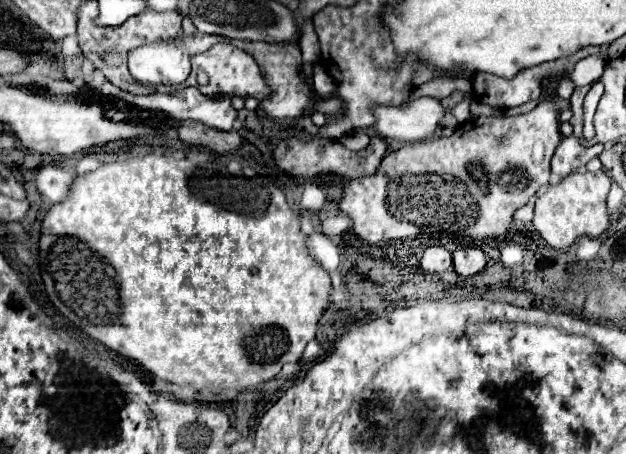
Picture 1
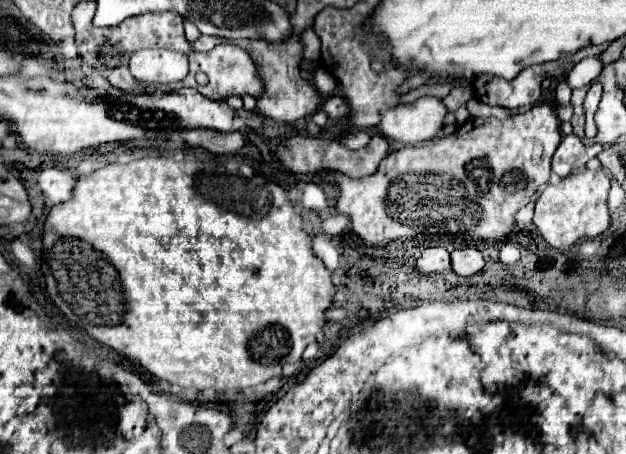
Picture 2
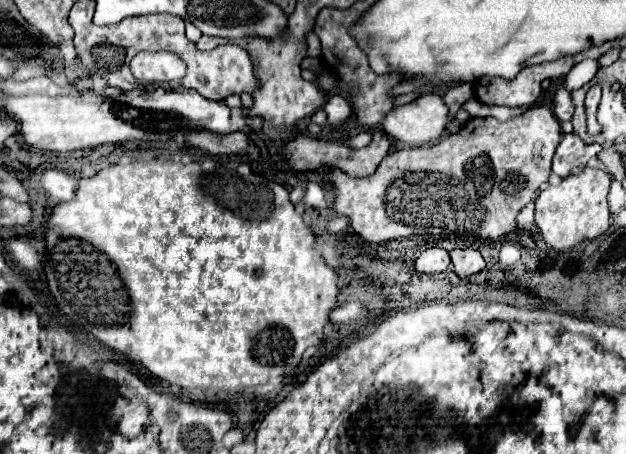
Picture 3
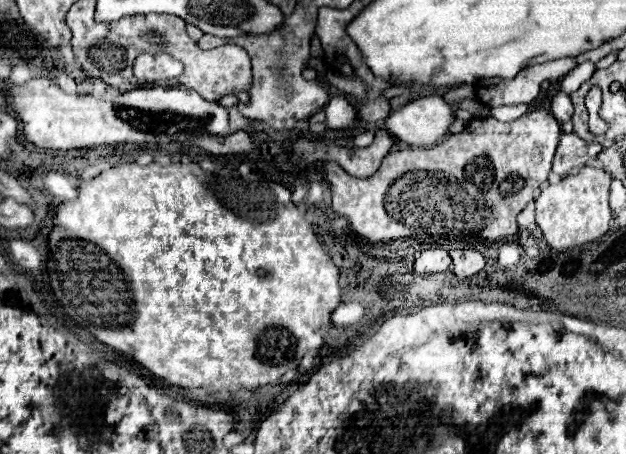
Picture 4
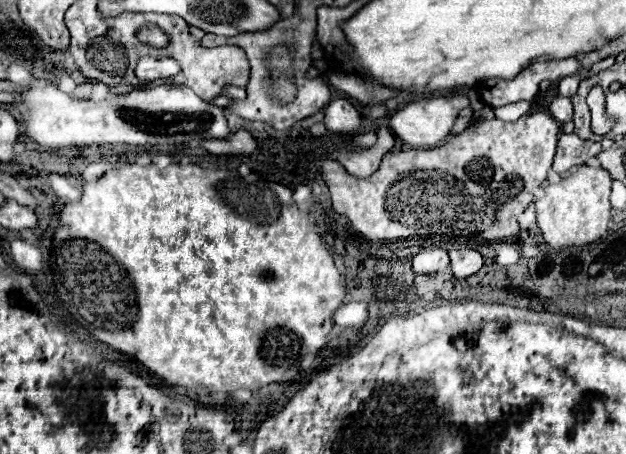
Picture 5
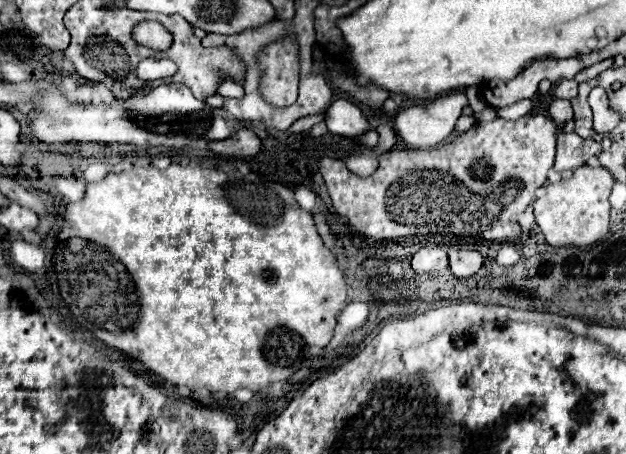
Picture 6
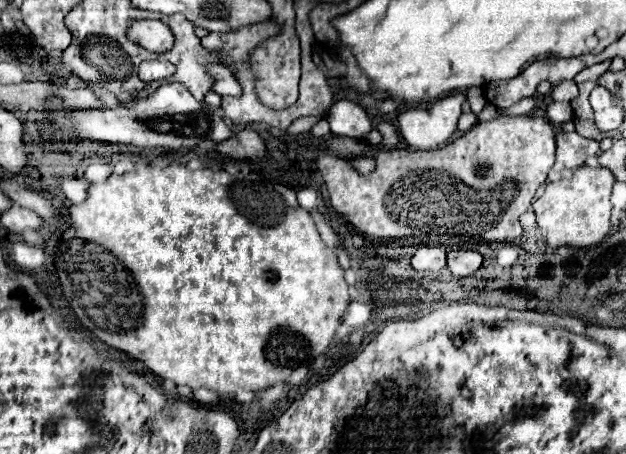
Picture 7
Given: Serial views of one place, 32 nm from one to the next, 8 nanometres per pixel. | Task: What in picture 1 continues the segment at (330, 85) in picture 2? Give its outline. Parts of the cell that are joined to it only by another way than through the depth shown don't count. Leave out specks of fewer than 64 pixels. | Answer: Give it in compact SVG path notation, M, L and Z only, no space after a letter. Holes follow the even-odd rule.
M320 64L314 66L314 76L312 76L312 80L314 80L314 90L316 90L316 94L318 94L320 100L324 100L324 98L326 98L330 92L334 92L334 88L336 88L334 78L330 78L330 74L328 74Z

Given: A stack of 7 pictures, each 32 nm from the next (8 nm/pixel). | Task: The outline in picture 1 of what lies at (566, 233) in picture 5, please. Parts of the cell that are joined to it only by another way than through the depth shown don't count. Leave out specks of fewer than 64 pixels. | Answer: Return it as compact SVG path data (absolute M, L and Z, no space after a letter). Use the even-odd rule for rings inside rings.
M602 170L566 176L560 184L550 186L546 194L536 200L536 212L534 212L536 230L554 248L572 246L582 236L590 238L600 236L610 224L606 210L608 190L610 190L610 176Z

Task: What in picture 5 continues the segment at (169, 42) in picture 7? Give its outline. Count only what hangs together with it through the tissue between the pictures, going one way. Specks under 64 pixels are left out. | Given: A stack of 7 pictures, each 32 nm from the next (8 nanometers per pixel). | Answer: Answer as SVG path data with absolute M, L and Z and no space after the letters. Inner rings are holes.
M144 26L142 30L138 30L138 40L146 42L148 46L162 48L162 46L168 46L170 38L162 30L158 30L158 26Z

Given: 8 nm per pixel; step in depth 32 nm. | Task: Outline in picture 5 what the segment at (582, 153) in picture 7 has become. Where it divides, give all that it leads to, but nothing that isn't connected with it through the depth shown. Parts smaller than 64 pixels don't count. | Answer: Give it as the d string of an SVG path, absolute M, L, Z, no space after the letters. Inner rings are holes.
M560 134L552 170L556 170L558 174L570 172L576 166L584 166L586 160L596 156L600 150L602 150L602 146L596 142L582 140L576 134Z

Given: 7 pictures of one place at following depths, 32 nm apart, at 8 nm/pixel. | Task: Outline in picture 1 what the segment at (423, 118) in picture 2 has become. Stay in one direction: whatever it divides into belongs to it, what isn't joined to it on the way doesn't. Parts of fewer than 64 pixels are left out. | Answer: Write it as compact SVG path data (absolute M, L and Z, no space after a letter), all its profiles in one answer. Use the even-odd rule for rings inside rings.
M424 96L402 106L378 108L374 116L378 118L374 124L378 136L412 144L436 134L444 118L444 108L440 100Z

